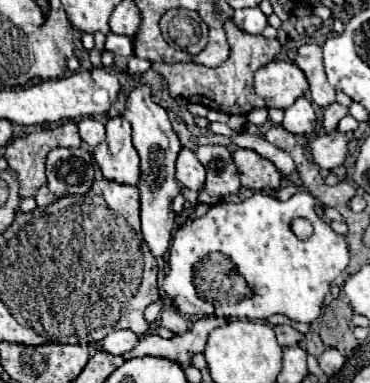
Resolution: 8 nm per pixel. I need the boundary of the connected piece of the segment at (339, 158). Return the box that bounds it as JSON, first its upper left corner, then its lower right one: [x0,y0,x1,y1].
[310,131,348,171]

